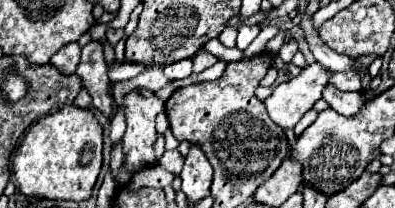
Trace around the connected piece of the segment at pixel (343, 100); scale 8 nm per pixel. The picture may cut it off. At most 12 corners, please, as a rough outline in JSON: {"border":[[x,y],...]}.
{"border":[[325,87],[323,99],[345,117],[357,115],[365,103],[361,93]]}

